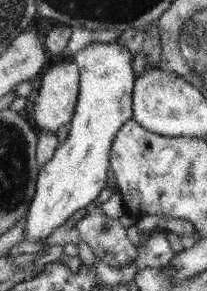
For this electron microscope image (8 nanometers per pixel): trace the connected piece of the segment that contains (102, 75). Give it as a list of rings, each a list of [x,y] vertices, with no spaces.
[[[92,42],[73,55],[79,69],[80,93],[78,105],[74,110],[71,122],[68,124],[68,134],[63,142],[58,144],[54,155],[38,170],[36,191],[26,215],[24,239],[36,243],[44,242],[60,225],[64,225],[78,209],[90,205],[100,191],[106,188],[109,159],[113,139],[119,129],[128,120],[132,120],[132,99],[135,73],[133,55],[118,42]]]

